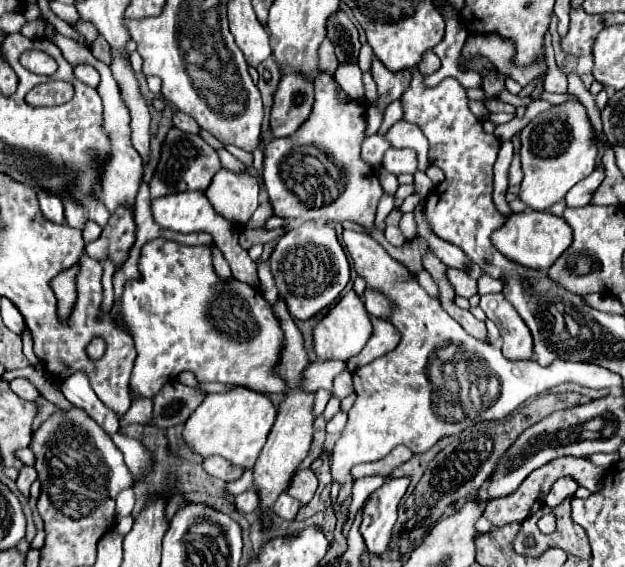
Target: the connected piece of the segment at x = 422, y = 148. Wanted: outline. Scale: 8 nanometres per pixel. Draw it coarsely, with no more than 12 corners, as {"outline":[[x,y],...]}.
{"outline":[[397,121],[385,137],[391,147],[417,151],[419,171],[429,167],[427,137]]}

